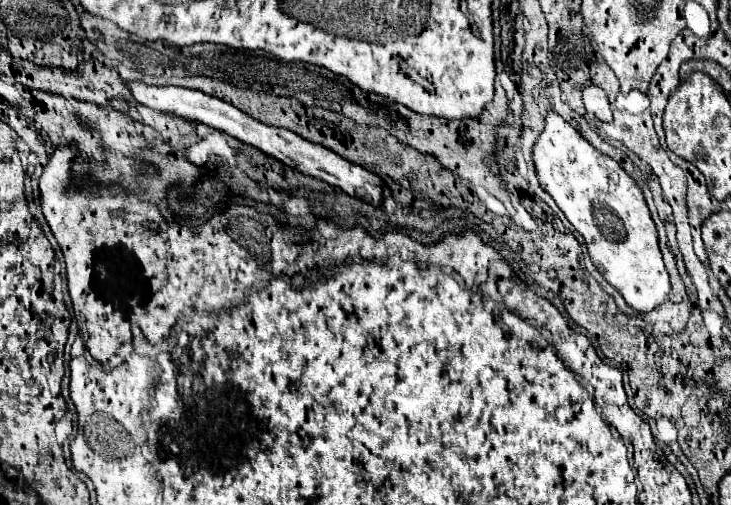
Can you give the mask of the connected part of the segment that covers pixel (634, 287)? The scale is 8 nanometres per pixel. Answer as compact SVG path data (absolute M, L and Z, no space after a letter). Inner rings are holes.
M558 113L546 115L546 127L534 145L534 165L536 165L540 185L552 195L552 199L562 209L566 219L584 237L592 263L604 275L604 279L610 285L614 285L618 293L624 297L624 301L638 313L648 313L660 307L670 295L670 277L668 277L668 271L664 269L662 253L658 249L656 225L650 217L644 195L640 187L634 183L634 179L614 159L596 151Z

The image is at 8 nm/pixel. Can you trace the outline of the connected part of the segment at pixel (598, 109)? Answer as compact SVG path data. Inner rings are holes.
M586 87L584 89L584 105L586 105L586 113L610 123L612 121L612 107L610 101L606 97L606 93L600 87Z

